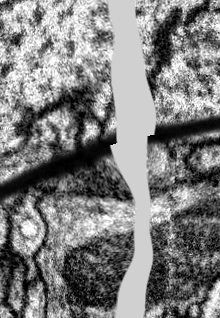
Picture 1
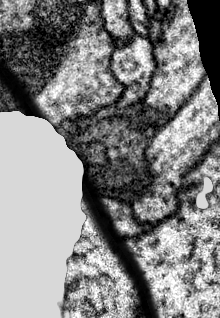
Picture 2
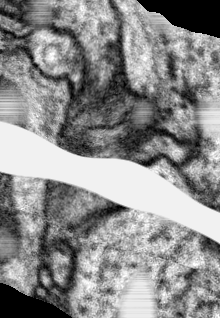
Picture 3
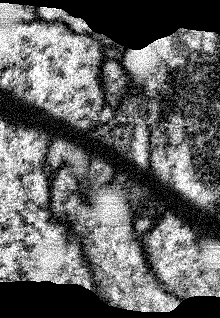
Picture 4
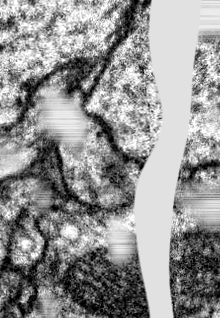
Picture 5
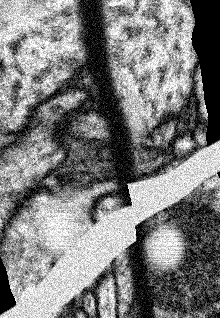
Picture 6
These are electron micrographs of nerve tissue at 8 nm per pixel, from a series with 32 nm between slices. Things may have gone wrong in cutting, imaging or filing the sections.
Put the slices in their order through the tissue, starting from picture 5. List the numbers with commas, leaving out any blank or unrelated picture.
5, 1, 3, 2, 4, 6

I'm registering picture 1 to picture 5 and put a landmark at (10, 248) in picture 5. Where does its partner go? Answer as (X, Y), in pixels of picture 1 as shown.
(13, 230)

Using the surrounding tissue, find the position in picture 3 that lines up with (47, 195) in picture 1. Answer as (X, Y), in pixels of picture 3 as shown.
(70, 99)

